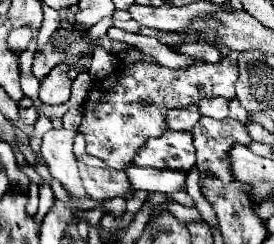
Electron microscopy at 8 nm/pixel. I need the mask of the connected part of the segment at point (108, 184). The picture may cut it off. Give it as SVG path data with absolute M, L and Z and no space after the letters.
M87 153L77 157L77 165L79 165L81 181L83 181L89 197L103 201L103 199L113 199L113 197L131 197L133 195L133 191L129 189L125 171L111 169L101 159L91 157Z

